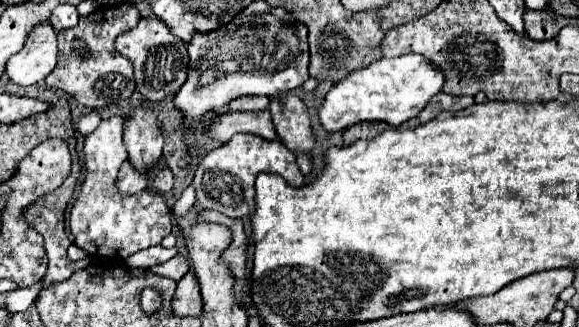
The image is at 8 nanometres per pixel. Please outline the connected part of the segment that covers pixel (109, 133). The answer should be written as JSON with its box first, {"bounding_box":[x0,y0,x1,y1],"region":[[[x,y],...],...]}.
{"bounding_box":[70,115,172,259],"region":[[[118,115],[106,117],[96,131],[84,139],[84,165],[86,177],[82,189],[70,211],[70,231],[74,235],[74,245],[84,249],[88,255],[126,259],[136,251],[160,245],[160,241],[172,231],[172,219],[168,201],[160,193],[142,191],[138,195],[124,195],[116,187],[116,175],[120,165],[128,159],[126,145],[122,141],[124,119]]]}

